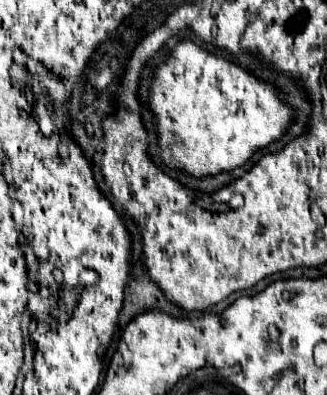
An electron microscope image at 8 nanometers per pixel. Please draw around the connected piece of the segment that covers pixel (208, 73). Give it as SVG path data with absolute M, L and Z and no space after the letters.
M185 39L169 53L169 59L159 65L155 81L151 83L149 107L157 119L157 135L161 145L161 159L169 167L181 167L189 175L215 175L219 171L231 171L243 165L257 149L277 141L293 117L289 101L279 95L269 83L247 75L239 65L229 59L215 55L191 39Z

